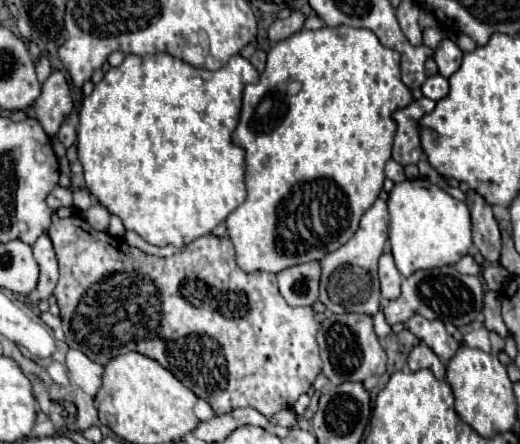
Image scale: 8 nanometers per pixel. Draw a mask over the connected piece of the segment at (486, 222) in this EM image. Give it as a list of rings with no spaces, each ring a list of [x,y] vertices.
[[[474,191],[468,193],[468,203],[472,213],[472,235],[474,235],[474,247],[480,251],[480,255],[490,261],[498,263],[500,259],[500,231],[498,223],[492,215],[492,207]]]

